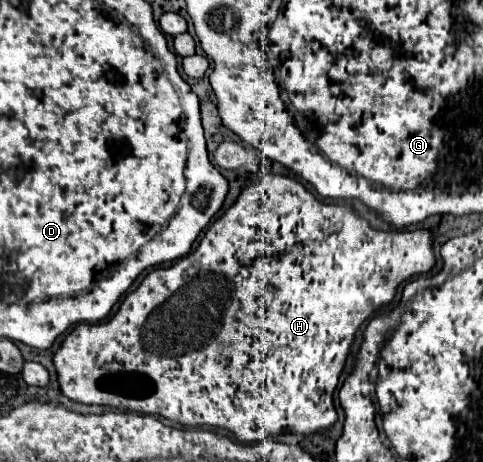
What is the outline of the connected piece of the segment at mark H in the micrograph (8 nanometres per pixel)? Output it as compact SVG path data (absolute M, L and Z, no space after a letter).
M266 174L262 180L246 186L236 202L214 220L214 224L206 230L198 248L180 258L176 264L168 268L152 270L142 284L130 292L120 310L108 318L106 322L96 324L78 324L60 344L52 362L58 374L60 392L80 404L98 404L110 406L118 410L132 410L150 416L162 416L174 424L186 428L224 428L236 436L238 442L260 442L266 438L276 438L276 434L316 434L320 430L330 430L338 422L338 414L334 408L334 390L338 386L338 378L344 370L344 364L350 356L350 348L360 324L364 324L376 310L390 304L396 296L398 284L406 282L416 274L428 274L436 266L434 258L434 230L374 230L366 218L356 214L354 208L340 204L324 204L316 200L300 182L288 176Z

